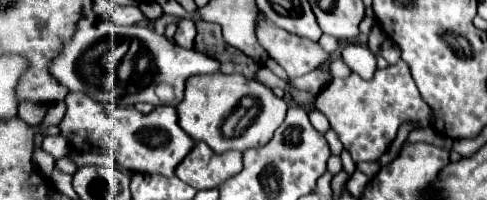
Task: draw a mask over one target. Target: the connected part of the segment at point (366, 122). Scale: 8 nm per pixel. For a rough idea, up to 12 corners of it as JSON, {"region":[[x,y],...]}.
{"region":[[403,61],[331,79],[315,107],[355,163],[433,125]]}

